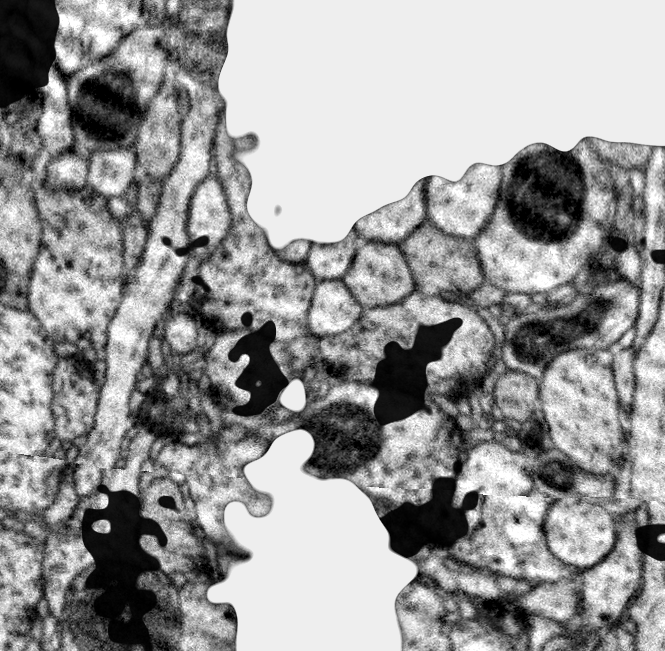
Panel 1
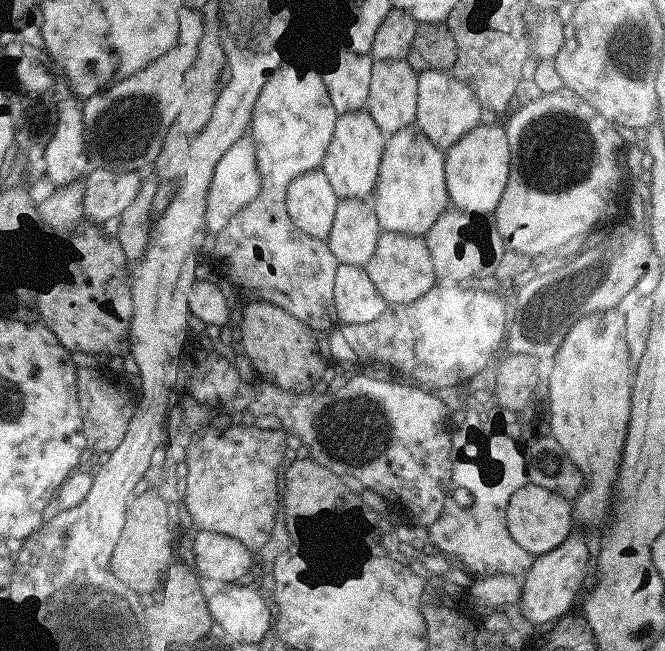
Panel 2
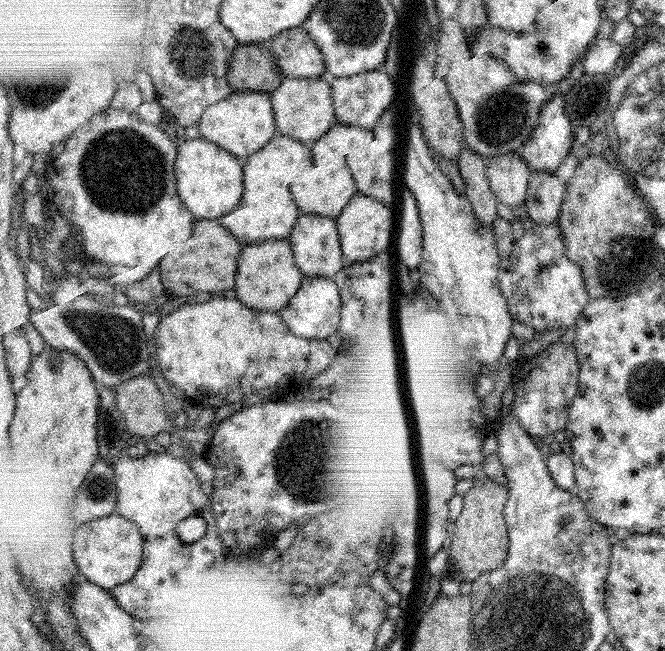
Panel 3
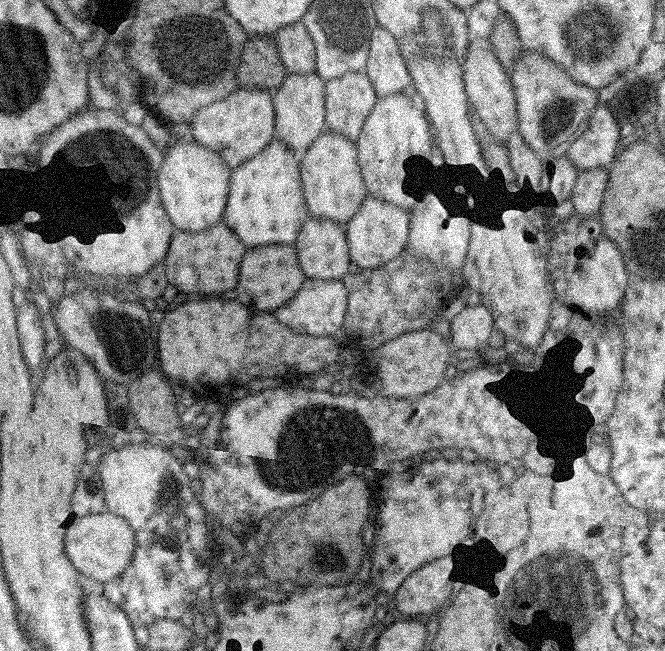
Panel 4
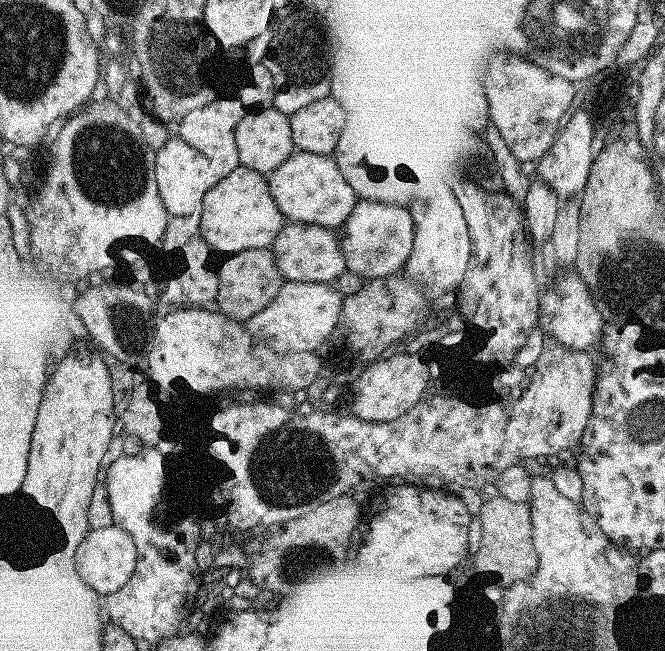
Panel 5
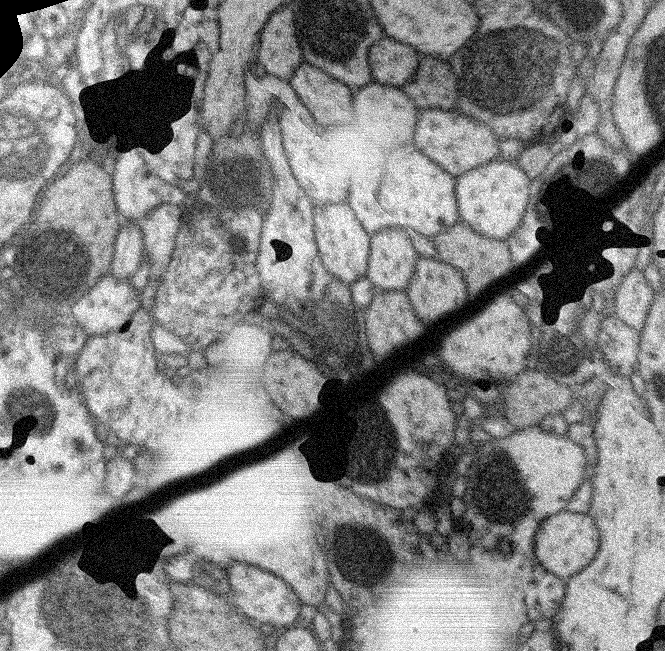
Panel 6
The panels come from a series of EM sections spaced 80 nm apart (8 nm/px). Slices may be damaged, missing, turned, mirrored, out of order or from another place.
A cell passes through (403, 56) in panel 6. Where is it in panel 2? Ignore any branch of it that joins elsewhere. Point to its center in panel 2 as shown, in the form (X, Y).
(396, 35)

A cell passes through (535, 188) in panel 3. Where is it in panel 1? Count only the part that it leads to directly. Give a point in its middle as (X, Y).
(67, 173)

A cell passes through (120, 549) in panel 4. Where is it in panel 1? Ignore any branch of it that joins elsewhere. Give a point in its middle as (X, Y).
(580, 530)

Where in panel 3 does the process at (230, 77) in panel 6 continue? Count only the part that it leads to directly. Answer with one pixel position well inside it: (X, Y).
(441, 127)

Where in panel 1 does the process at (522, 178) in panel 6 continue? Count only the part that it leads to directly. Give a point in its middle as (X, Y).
(460, 194)

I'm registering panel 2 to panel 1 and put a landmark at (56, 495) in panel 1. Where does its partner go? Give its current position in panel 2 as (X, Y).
(33, 516)

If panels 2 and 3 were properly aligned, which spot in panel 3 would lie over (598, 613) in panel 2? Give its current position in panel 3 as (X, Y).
(50, 649)

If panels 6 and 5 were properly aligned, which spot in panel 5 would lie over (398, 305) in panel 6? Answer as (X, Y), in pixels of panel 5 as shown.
(293, 291)

